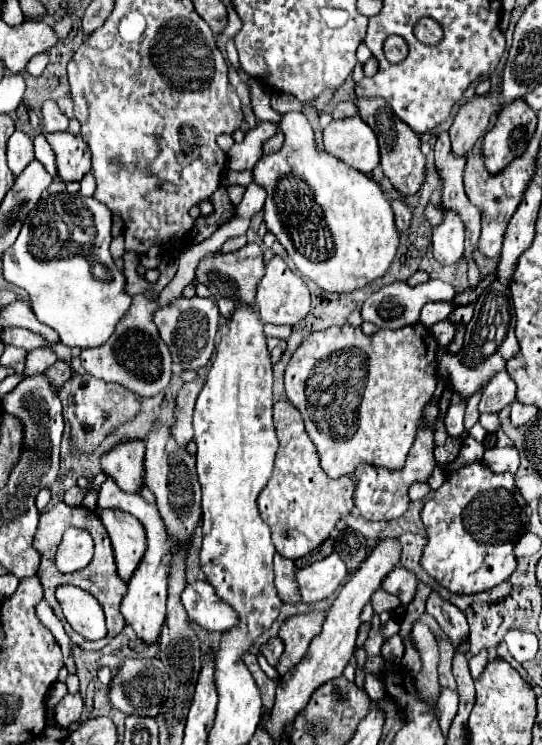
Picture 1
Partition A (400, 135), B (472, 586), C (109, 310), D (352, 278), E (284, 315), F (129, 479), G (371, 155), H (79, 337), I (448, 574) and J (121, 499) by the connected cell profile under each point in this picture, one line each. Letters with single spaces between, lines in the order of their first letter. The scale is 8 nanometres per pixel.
A
B I
C H
D
E
F
G
J

